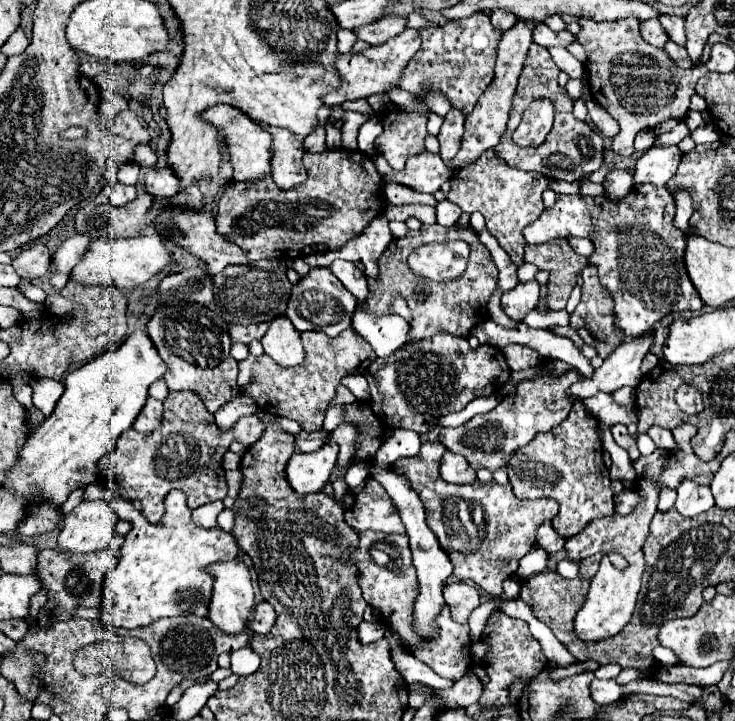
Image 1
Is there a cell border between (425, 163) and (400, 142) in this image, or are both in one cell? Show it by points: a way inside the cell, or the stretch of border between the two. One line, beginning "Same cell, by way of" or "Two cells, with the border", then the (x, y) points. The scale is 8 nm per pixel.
Two cells, with the border (376, 153), (382, 154), (393, 170), (402, 170), (411, 156), (422, 154), (425, 150)

